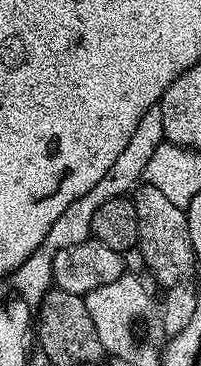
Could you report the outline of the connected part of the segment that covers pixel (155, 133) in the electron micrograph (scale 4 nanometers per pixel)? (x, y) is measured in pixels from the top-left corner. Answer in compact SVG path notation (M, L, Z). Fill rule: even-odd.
M159 106L151 107L150 110L143 114L137 128L134 129L133 136L127 141L125 149L122 149L122 153L118 155L114 164L110 165L106 175L94 185L93 189L88 190L78 200L71 202L66 207L64 216L58 217L57 226L61 227L61 234L63 231L66 235L75 235L67 239L67 246L80 245L88 238L91 238L93 217L94 213L98 211L99 206L104 205L110 200L127 196L139 184L139 181L151 166L155 149L158 149L158 145L163 143L164 140L162 113ZM68 219L71 221L70 224L66 225Z

